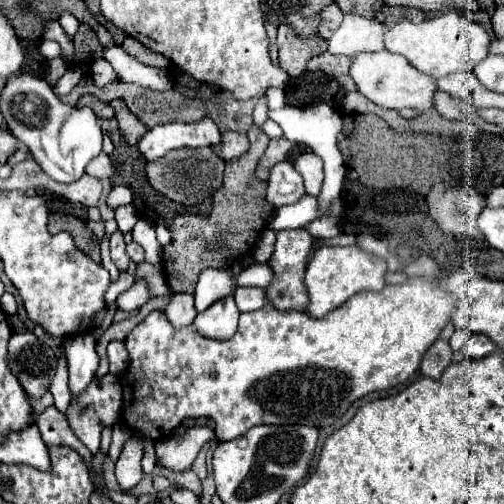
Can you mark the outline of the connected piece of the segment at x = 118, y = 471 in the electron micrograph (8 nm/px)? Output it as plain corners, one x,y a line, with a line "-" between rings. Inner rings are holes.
129,438
125,442
123,452
121,452
117,466
115,466
115,476
117,476
117,482
123,488
123,492
129,492
143,478
141,456
143,456
141,444
137,440

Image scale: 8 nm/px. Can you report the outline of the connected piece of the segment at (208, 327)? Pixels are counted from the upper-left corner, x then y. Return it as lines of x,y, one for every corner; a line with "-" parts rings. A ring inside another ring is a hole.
229,296
229,298
215,302
205,312
199,312
193,324
203,336
211,340
227,340
227,338
233,338
237,330
239,314
241,312
237,310
235,300

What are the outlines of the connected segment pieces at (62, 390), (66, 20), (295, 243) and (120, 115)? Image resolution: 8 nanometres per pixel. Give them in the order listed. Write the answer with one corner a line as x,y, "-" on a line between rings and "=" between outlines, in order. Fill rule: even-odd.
59,344
59,350
61,350
61,356
59,356
59,368
57,368
57,374
55,374
53,382
51,382
49,392
51,392
53,398
55,398
55,408
61,410
61,412
65,412
65,410
67,410
67,404
71,402
71,392
69,392
69,386
67,386
67,374
69,374
69,368
67,368
63,344
=
63,12
61,16
59,16
59,24
63,26
63,30
69,34
69,36
73,36
75,32
77,32
77,26
79,26
79,20
75,20
69,12
=
305,228
299,230
279,230
277,232
277,244
275,244
275,252
271,258
271,268
275,272
275,282
271,286
265,288
265,294
269,298
269,302
273,306
277,306
279,310
303,310
307,304
307,292
303,286
303,272
305,272
305,262
307,262
307,254
309,248
313,244
313,236
307,234
=
113,100
111,106
115,108
115,116
119,120
119,130
125,136
127,144
137,144
139,138
143,138
143,134
147,132
147,128
139,122
139,118
135,118
135,114
131,114
131,110
127,108
127,104
123,100

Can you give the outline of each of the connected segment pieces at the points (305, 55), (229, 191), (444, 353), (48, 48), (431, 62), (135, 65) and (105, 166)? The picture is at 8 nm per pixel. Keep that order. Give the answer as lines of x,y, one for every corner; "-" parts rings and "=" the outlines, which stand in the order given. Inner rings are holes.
279,26
277,44
279,44
279,64
291,76
303,74
307,60
327,50
327,40
319,38
319,34
301,38
291,30
291,26
=
255,126
249,128
247,154
225,162
223,186
213,194
213,210
209,216
175,216
171,224
173,242
163,248
163,268
173,292
195,292
195,282
205,268
231,268
251,258
261,232
265,230
275,206
265,200
267,184
255,178
255,166
263,156
269,138
=
439,338
423,356
421,360
421,372
429,378
439,378
443,374
443,370
451,364
451,358
453,358
453,350
449,346
447,340
=
43,40
41,42
41,46
39,46
39,52
41,52
41,56
43,58
47,58
47,60
53,60
53,58
60,57
62,55
62,49
57,42
53,42
53,40
=
453,10
441,12
439,16
427,18
417,24
411,20
401,20
385,34
385,48
389,52
405,56
407,62
411,62
411,66
423,70
423,74
431,74
433,78
441,78
461,70
471,72
487,56
489,42
491,38
481,24
471,22
469,18
=
121,46
105,48
105,58
123,82
137,84
147,90
171,90
173,88
173,82
167,70
145,66
143,62
127,54
=
103,152
103,154
99,154
99,156
95,158
95,162
91,162
91,164
87,166
87,172
89,172
91,176
95,176
95,178
113,178
115,168
110,156

